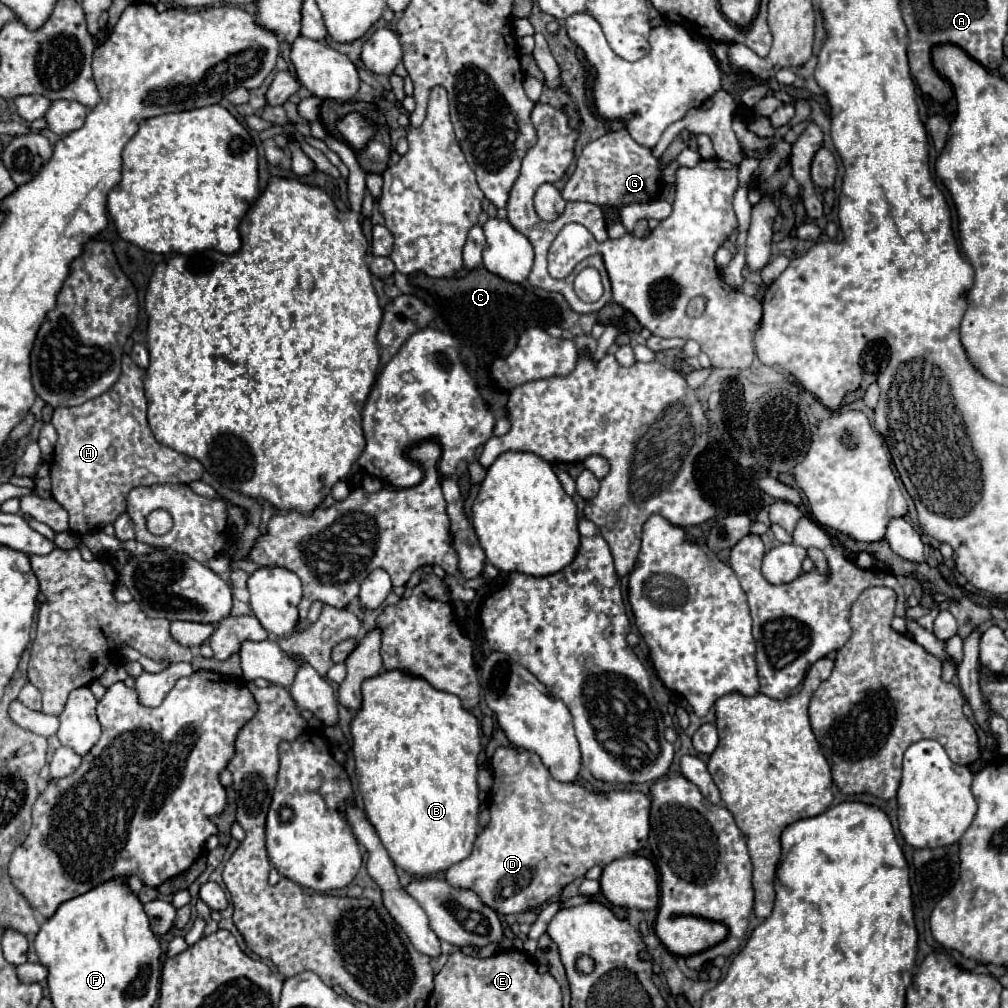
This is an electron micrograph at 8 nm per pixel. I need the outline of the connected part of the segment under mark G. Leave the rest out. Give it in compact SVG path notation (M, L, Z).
M623 128L617 132L607 132L583 148L577 158L577 168L561 194L567 202L581 200L597 206L621 208L625 204L647 204L657 198L661 180L663 170L659 166L659 158L653 156L651 148L637 144Z

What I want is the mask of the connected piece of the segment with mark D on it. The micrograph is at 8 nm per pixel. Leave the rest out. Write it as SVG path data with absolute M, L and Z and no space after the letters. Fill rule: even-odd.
M497 748L493 758L491 758L491 766L493 766L493 790L491 790L491 806L489 806L489 812L491 812L491 820L489 824L485 826L485 830L477 836L475 840L475 846L473 846L473 854L469 858L465 858L465 862L457 862L457 866L451 866L447 872L445 872L445 878L449 880L451 886L457 886L457 888L471 888L475 890L481 900L491 906L493 910L501 912L501 914L517 914L517 912L525 912L527 908L537 908L541 906L543 902L555 898L569 882L573 882L575 878L583 876L589 868L593 866L607 866L609 862L617 860L617 858L623 858L623 856L629 856L629 854L635 854L639 850L643 850L647 846L647 838L649 838L649 810L651 810L651 798L639 790L613 790L609 794L599 794L599 792L591 792L579 784L573 784L573 782L559 782L551 776L551 772L543 766L541 758L535 754L535 752L529 752L529 750L515 750L515 748Z

